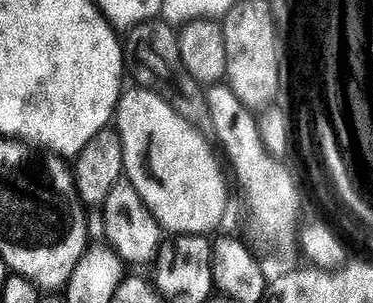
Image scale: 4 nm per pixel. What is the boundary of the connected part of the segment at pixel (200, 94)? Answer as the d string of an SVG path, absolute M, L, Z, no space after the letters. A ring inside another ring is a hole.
M156 19L147 21L138 28L130 30L125 37L125 61L129 66L129 73L135 76L134 84L141 89L158 91L161 99L189 123L198 133L214 134L213 117L207 106L207 94L204 86L185 71L185 63L181 59L179 34L166 20ZM127 37L127 41L126 41ZM171 85L171 89L169 88Z

